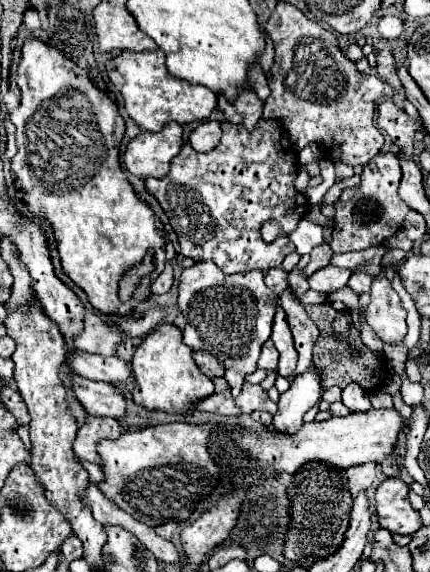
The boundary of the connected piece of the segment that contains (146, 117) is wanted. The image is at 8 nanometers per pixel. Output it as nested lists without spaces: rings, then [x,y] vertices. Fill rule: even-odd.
[[[161,49],[141,51],[141,53],[121,53],[105,63],[109,81],[119,89],[125,99],[125,109],[129,117],[145,131],[161,131],[163,125],[175,121],[179,125],[193,123],[211,115],[217,107],[217,95],[203,85],[191,85],[185,79],[171,75],[165,67],[165,57]]]

